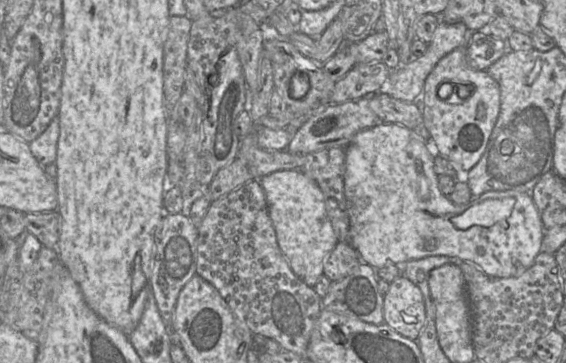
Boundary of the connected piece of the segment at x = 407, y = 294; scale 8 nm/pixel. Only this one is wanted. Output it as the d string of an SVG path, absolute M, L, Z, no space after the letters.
M403 275L389 284L383 302L384 323L400 335L416 341L425 324L421 290Z

